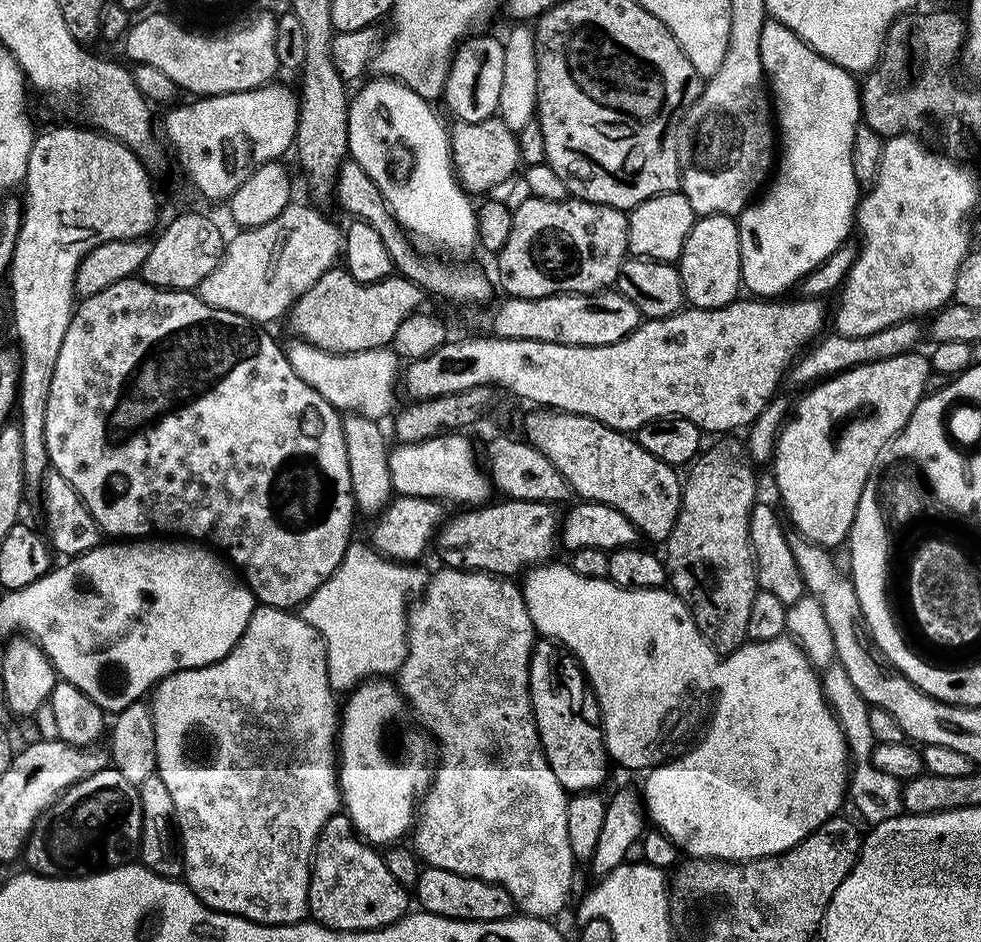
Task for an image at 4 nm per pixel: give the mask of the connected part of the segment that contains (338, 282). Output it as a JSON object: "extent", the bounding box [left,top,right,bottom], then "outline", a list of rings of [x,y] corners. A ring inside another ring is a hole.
{"extent":[286,266,426,352],"outline":[[[334,266],[306,294],[302,294],[292,304],[287,313],[286,321],[292,327],[292,336],[304,340],[307,344],[312,344],[316,348],[321,348],[327,352],[361,352],[371,348],[382,348],[391,345],[394,333],[398,326],[414,312],[421,311],[420,304],[426,299],[423,288],[418,287],[414,281],[406,279],[399,274],[387,276],[384,280],[379,280],[377,284],[363,284],[358,282],[343,267]]]}

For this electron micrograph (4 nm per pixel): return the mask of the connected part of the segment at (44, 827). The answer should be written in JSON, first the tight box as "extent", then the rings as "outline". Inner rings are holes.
{"extent":[22,767,142,878],"outline":[[[114,767],[98,770],[90,778],[81,780],[69,788],[39,820],[32,835],[24,843],[22,860],[31,871],[53,878],[75,878],[90,876],[93,872],[104,872],[108,868],[120,868],[137,855],[142,834],[142,802],[137,785],[131,784]]]}

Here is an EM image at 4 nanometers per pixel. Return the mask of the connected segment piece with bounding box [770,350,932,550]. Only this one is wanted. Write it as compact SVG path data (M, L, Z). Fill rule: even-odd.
M913 350L903 352L894 358L886 358L878 362L870 362L869 364L859 364L856 368L851 368L845 372L839 372L837 376L830 376L813 383L807 389L808 392L801 398L797 404L791 409L790 415L787 417L786 423L780 430L780 439L776 442L776 451L772 454L770 461L770 469L772 468L772 476L776 479L776 492L780 495L780 500L784 503L782 507L783 515L786 517L787 523L797 528L799 535L807 540L810 544L821 544L822 547L829 550L836 550L836 547L843 545L847 541L852 523L854 522L854 514L858 510L858 502L864 493L866 482L870 478L870 474L875 470L876 459L878 454L895 436L899 436L901 430L906 426L906 422L910 422L910 414L914 414L914 410L920 405L924 399L924 391L926 390L926 378L932 372L932 365L927 355L919 356L919 351Z

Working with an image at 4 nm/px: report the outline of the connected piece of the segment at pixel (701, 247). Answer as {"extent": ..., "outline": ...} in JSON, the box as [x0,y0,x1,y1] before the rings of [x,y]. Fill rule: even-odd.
{"extent":[678,216,742,308],"outline":[[[701,216],[693,223],[678,261],[685,301],[693,308],[721,308],[742,292],[740,226],[730,216]]]}

